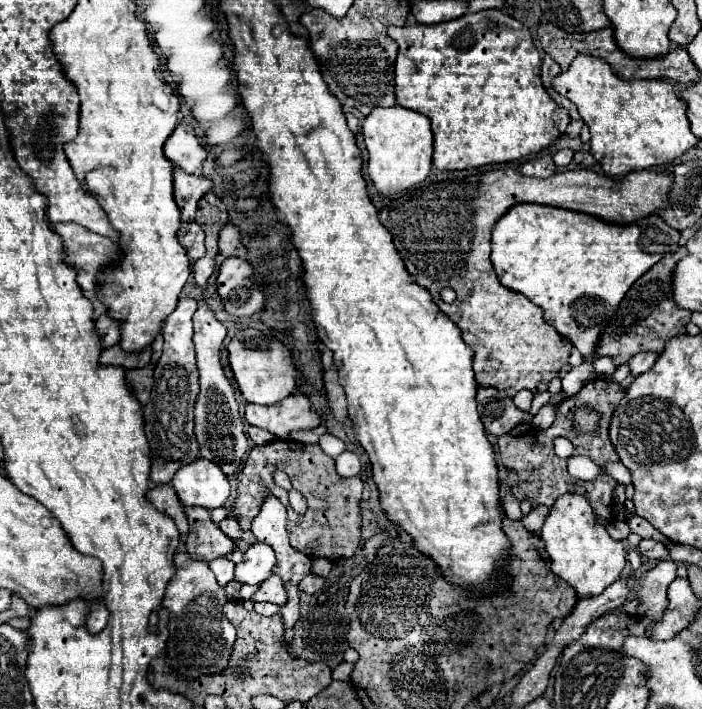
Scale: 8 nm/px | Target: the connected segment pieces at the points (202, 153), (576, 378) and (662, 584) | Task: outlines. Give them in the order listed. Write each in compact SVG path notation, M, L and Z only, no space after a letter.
M176 126L172 136L164 144L164 156L186 174L196 174L206 160L206 148L196 138L190 126Z
M580 364L580 366L576 366L576 368L572 368L564 378L562 378L562 398L572 398L572 396L576 396L580 390L582 390L582 386L588 382L588 380L592 380L592 378L596 378L596 370L594 370L594 364Z
M664 560L658 562L658 566L654 570L650 570L644 580L638 584L638 598L642 600L638 614L652 618L652 620L660 620L658 616L662 616L662 612L668 606L668 584L676 578L676 562L672 560Z

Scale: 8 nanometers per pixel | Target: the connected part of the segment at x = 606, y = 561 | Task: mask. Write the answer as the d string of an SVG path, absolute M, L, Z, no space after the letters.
M564 494L556 500L550 510L548 520L544 522L540 538L544 540L546 552L552 560L552 572L568 582L580 598L590 598L600 594L612 582L620 578L620 572L626 564L624 544L612 540L604 526L598 524L590 504L584 496Z

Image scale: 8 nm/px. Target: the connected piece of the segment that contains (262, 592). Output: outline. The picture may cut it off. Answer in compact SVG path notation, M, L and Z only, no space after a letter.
M270 576L258 586L258 592L254 592L252 602L274 602L278 606L284 606L286 602L286 590L278 576Z

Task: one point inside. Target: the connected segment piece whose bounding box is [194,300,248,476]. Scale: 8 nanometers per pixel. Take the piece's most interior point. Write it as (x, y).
(219, 429)

